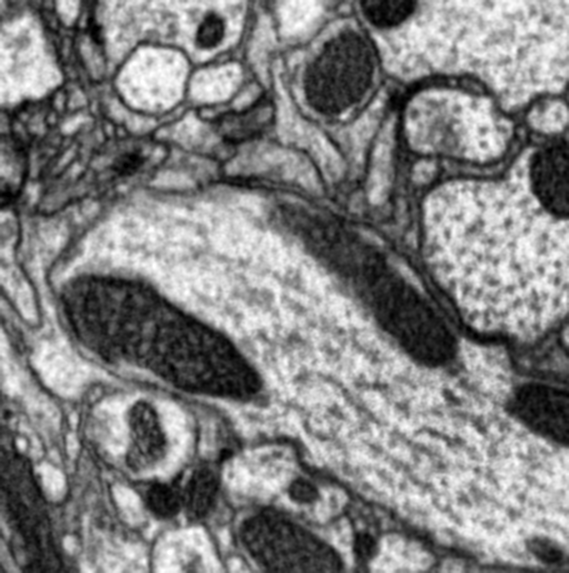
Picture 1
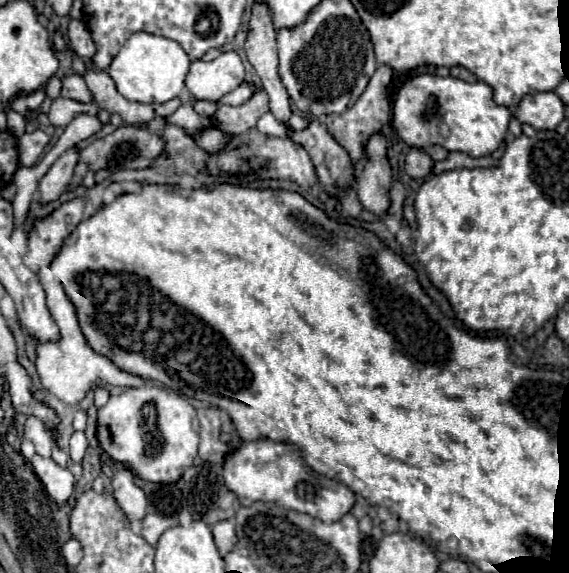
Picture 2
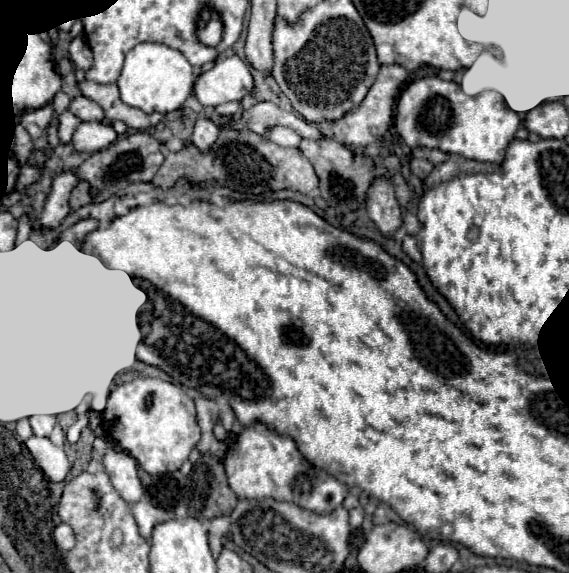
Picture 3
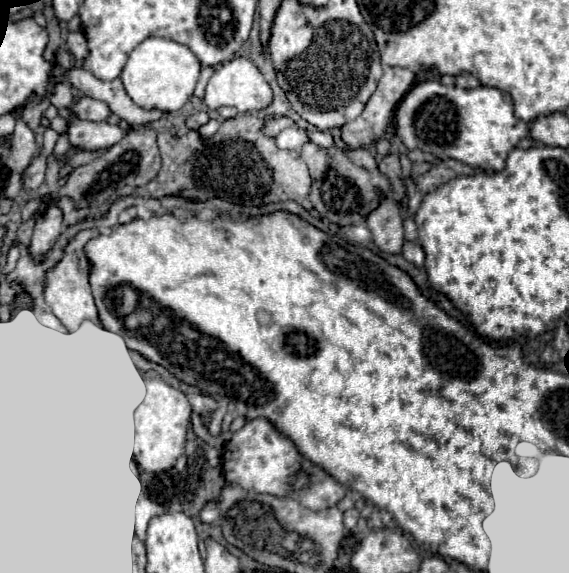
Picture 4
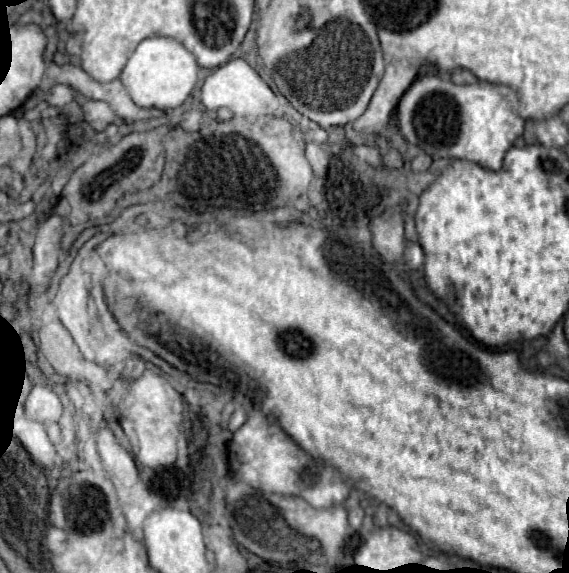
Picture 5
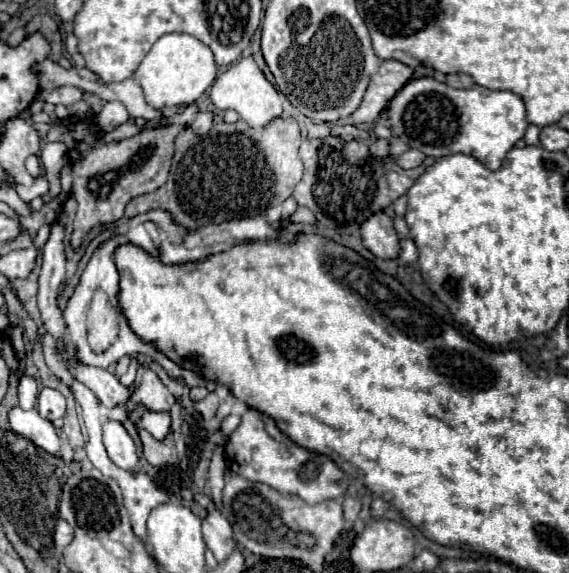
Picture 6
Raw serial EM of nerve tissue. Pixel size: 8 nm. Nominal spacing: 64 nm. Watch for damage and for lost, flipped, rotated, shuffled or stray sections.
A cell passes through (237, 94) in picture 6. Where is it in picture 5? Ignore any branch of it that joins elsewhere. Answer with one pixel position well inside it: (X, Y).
(236, 86)

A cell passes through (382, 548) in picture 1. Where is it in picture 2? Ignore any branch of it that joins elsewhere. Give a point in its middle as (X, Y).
(400, 560)

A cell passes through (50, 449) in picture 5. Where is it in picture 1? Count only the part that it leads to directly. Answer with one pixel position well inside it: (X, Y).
(52, 480)

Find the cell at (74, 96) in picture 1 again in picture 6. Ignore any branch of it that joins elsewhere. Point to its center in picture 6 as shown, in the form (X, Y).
(114, 115)

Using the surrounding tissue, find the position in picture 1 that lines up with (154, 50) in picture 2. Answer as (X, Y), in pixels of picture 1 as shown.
(159, 59)

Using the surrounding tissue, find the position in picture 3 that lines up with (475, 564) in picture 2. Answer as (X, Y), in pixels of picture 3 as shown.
(469, 547)

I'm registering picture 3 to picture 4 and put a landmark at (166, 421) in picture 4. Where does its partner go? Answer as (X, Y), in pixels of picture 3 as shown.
(167, 417)

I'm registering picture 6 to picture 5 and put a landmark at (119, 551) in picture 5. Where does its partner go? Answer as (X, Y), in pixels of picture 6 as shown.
(127, 548)

